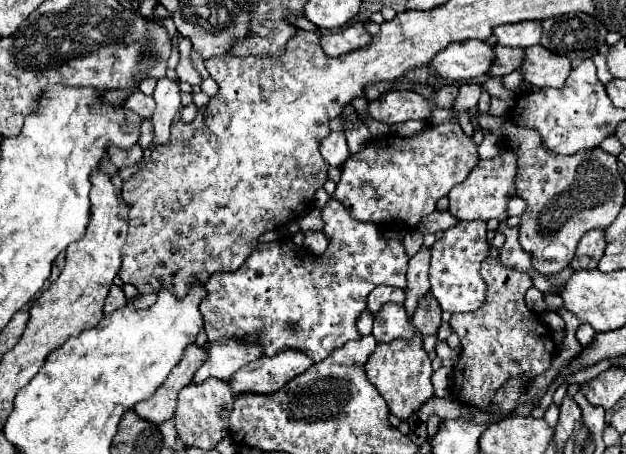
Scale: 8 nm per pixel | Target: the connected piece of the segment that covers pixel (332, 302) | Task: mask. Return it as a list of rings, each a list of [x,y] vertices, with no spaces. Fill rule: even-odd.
[[[334,197],[322,209],[322,219],[324,235],[328,237],[328,249],[324,251],[324,255],[316,257],[294,245],[292,239],[278,239],[260,243],[260,247],[236,273],[216,273],[206,281],[204,287],[208,295],[204,303],[200,303],[200,313],[204,317],[204,331],[208,335],[208,341],[238,339],[244,343],[256,343],[268,357],[284,349],[296,349],[304,351],[314,363],[318,363],[326,359],[334,349],[342,347],[346,341],[362,339],[362,335],[356,331],[356,321],[366,309],[368,293],[378,285],[394,285],[404,289],[408,257],[400,241],[386,239],[374,223],[360,223],[348,217],[344,205]]]

